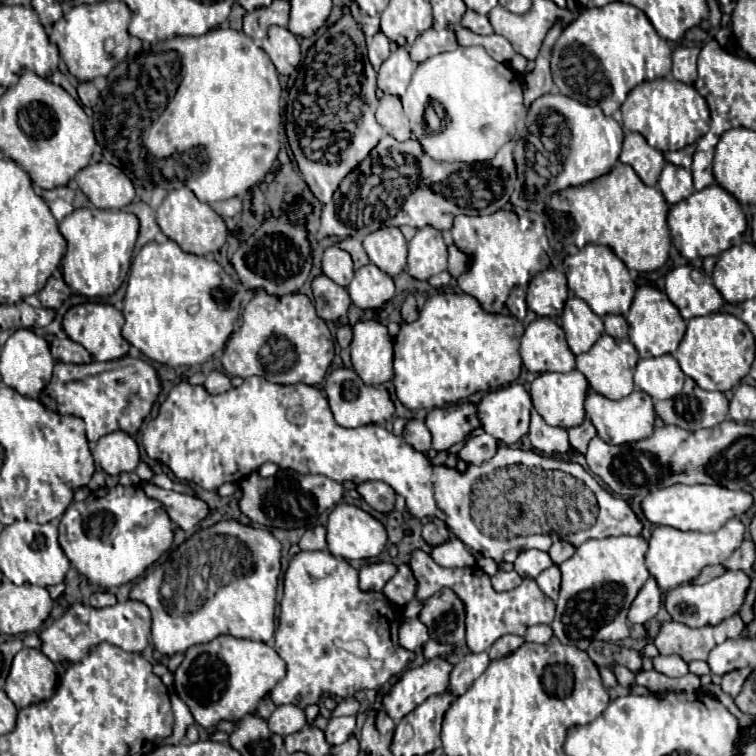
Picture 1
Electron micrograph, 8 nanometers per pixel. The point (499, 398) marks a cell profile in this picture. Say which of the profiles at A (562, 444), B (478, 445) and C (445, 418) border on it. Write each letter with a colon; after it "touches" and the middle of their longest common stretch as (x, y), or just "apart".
A: touches (529, 422)
B: touches (492, 436)
C: touches (477, 414)

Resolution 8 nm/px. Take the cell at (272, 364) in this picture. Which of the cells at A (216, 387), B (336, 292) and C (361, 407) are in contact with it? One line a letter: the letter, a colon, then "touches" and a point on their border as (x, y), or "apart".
A: touches (225, 373)
B: touches (317, 313)
C: touches (326, 376)

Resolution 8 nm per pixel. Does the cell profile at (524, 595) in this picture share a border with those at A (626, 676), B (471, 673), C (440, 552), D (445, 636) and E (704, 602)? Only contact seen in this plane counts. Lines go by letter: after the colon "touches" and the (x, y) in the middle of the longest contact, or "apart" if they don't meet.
A: apart
B: touches (477, 652)
C: touches (448, 567)
D: touches (460, 600)
E: apart

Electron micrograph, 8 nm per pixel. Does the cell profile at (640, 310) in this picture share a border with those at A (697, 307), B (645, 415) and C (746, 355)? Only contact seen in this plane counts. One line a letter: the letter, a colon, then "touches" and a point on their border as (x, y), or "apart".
A: touches (675, 306)
B: apart
C: touches (681, 338)

